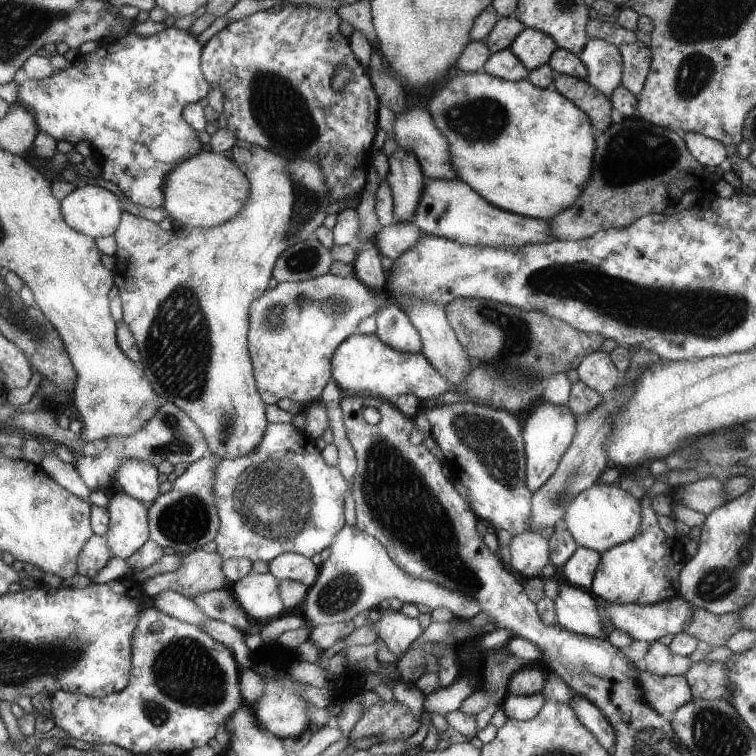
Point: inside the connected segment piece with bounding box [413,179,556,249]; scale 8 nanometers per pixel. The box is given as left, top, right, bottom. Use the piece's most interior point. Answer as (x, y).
(452, 209)

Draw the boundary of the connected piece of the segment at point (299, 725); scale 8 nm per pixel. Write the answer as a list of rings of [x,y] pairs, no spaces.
[[[267,643],[258,651],[250,654],[250,667],[257,667],[257,674],[263,684],[264,695],[255,707],[252,707],[259,726],[280,740],[285,738],[300,738],[311,726],[310,718],[306,714],[308,701],[303,697],[303,692],[308,684],[295,678],[291,673],[291,665],[299,664],[292,658],[292,650],[280,648],[277,644]]]

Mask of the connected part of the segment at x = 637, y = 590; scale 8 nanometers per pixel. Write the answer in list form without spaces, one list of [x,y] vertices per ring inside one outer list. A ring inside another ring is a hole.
[[[647,493],[640,500],[640,505],[642,506],[640,532],[630,541],[623,542],[622,545],[602,553],[590,590],[599,601],[619,605],[649,605],[672,600],[681,595],[679,574],[686,563],[685,540],[679,536],[669,538],[660,529]]]

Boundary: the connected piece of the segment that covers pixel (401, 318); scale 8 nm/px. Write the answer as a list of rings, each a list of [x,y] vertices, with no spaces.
[[[389,300],[388,306],[374,315],[375,334],[388,346],[407,353],[420,353],[423,349],[422,336],[411,322],[408,314],[396,302]]]

